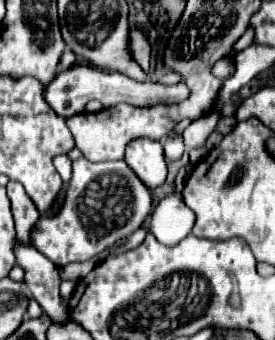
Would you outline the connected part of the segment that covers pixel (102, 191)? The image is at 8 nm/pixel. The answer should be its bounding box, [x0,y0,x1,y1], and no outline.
[32,157,150,267]

